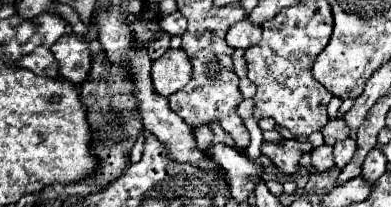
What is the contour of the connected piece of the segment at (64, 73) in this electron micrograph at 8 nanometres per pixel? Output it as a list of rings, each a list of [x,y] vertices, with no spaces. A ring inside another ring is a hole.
[[[90,28],[86,40],[70,34],[70,36],[60,38],[50,48],[52,54],[56,56],[56,60],[60,62],[60,76],[62,78],[66,78],[74,84],[80,84],[88,76],[92,56],[90,56],[90,48],[88,48],[86,42],[90,38],[96,38],[96,28]]]

